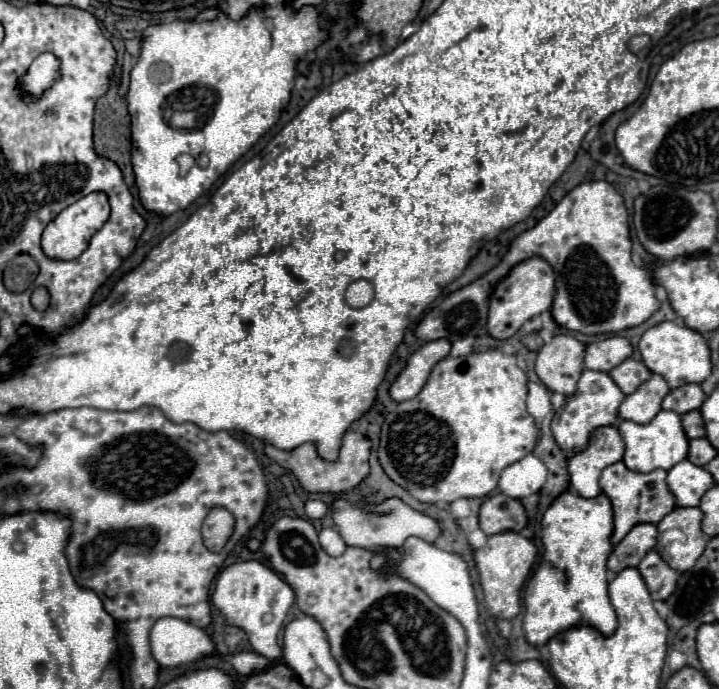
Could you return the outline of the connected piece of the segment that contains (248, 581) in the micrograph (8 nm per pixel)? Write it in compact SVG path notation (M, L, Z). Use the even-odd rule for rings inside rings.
M258 560L238 562L224 568L216 578L212 604L220 610L230 626L238 626L250 636L252 648L256 652L262 652L270 660L282 656L276 638L290 606L294 604L294 590L272 568Z

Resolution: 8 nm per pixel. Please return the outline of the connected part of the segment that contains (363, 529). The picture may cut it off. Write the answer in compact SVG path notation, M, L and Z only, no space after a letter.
M338 498L334 502L332 518L334 518L334 524L336 524L340 536L344 538L344 542L348 546L358 546L364 550L374 550L374 548L378 550L384 546L396 548L396 546L402 546L408 536L420 536L426 542L434 542L440 534L436 520L412 510L408 504L404 504L398 498L390 498L390 500L382 502L380 506L360 506L360 508L344 498Z

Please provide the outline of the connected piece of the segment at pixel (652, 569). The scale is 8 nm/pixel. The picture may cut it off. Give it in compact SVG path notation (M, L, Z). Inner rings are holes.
M654 550L648 552L642 558L638 570L654 600L666 600L674 592L678 574L658 556L658 552L654 552Z

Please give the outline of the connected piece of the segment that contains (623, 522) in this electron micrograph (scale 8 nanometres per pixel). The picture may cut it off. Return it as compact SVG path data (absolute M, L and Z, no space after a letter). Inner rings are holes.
M616 462L602 470L600 486L602 492L610 498L614 508L612 544L618 544L618 540L622 540L622 536L626 536L626 532L630 532L630 528L634 528L636 524L644 524L644 522L658 524L666 514L670 514L676 508L676 498L666 486L666 474L668 474L666 470L654 470L648 474L634 472L628 470L624 462Z

